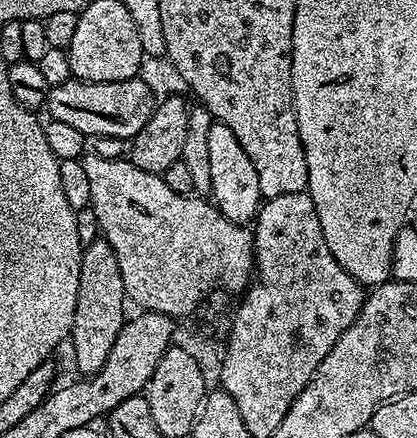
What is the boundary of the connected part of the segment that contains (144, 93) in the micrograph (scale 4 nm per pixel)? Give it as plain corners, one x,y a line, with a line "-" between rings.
134,76
128,81
81,81
73,79
53,85
48,90
48,104
46,106
47,116
54,120
61,120
62,123
70,123
78,131
84,133
85,138
94,137
122,137
131,139
150,123
150,115
156,110
158,97
152,94
152,89
146,82
140,81
139,76

